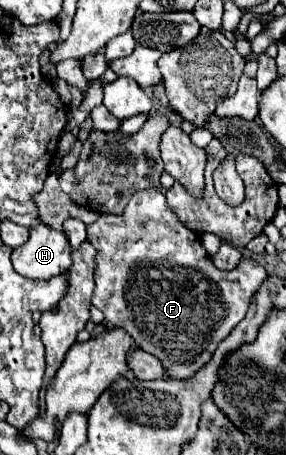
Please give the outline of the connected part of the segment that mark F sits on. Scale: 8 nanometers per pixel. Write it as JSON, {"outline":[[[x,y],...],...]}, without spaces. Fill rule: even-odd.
{"outline":[[[156,188],[136,192],[124,214],[102,214],[86,230],[88,242],[96,248],[96,288],[92,304],[104,312],[106,326],[124,328],[144,352],[160,358],[170,378],[190,378],[190,374],[196,374],[212,358],[216,346],[246,316],[254,294],[264,284],[264,278],[268,278],[264,266],[252,260],[240,260],[230,272],[218,270],[202,248],[200,236],[172,214],[164,194]]]}

